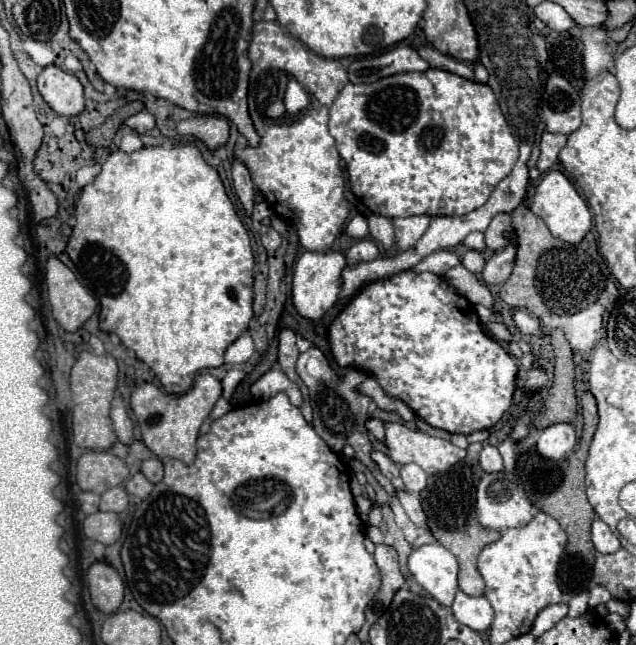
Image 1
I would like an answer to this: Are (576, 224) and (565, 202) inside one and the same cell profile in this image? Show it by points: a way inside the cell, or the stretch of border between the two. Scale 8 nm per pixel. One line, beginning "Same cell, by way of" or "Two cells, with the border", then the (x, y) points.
Same cell, by way of (566, 216)

